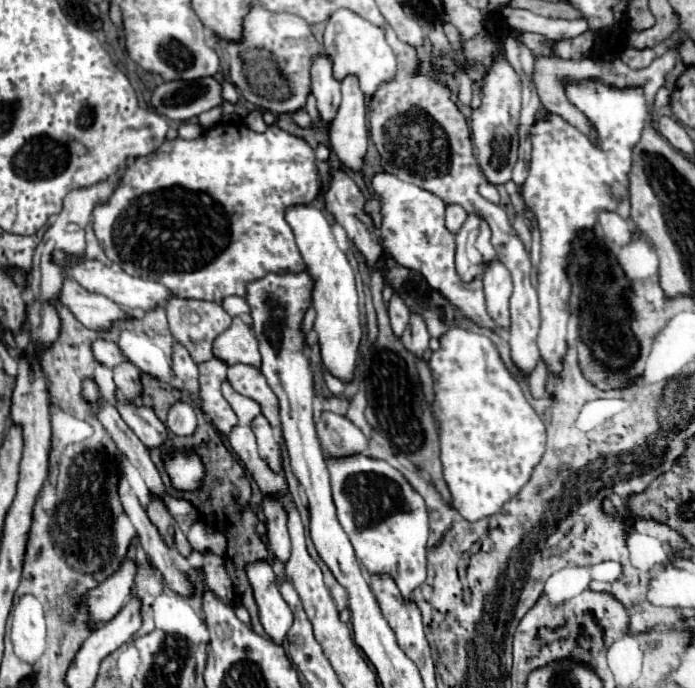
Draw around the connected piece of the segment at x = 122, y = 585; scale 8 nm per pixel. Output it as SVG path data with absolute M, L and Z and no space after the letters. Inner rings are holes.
M135 537L133 543L129 545L127 557L123 559L119 571L107 577L99 587L91 589L85 595L83 601L87 605L93 625L113 619L121 611L123 603L131 597L133 579L137 575L137 549L139 549L139 539Z

